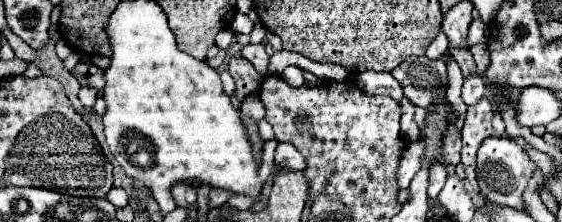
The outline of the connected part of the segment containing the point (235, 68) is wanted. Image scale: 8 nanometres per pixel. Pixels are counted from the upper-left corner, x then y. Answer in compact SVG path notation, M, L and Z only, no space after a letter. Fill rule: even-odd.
M230 58L228 72L236 82L236 96L246 98L261 86L262 76L254 70L254 66L244 58Z

